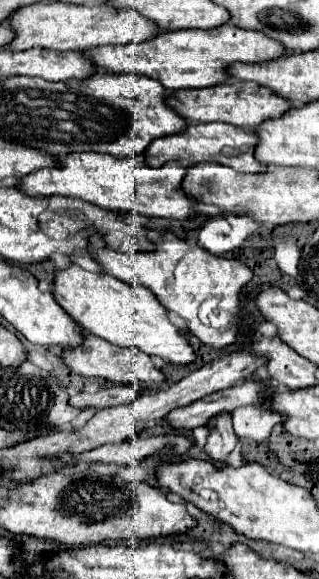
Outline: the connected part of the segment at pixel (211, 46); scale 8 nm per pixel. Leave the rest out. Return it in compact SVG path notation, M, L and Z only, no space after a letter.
M230 23L214 29L186 29L186 31L170 31L160 33L152 41L132 43L122 47L96 47L86 51L96 63L98 69L106 69L108 73L136 73L146 75L160 81L166 89L202 89L210 85L224 83L228 75L228 67L236 61L240 63L264 63L272 59L280 59L286 55L286 49L268 35L258 31L248 31L242 27L234 27Z

